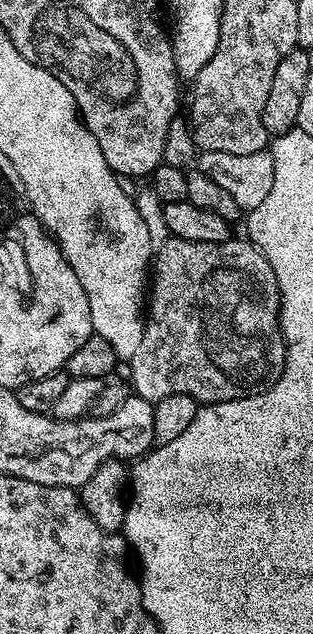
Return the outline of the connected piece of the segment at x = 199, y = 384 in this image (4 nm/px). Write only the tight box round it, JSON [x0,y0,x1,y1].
[130,236,286,405]

